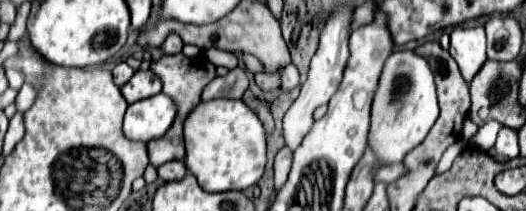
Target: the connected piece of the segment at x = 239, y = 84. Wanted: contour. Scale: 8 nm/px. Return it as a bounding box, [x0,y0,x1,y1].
[202,68,248,100]

